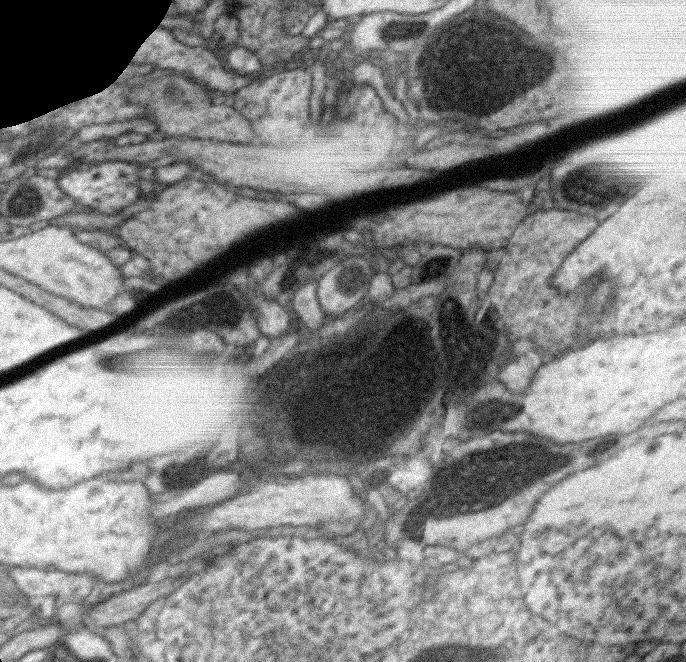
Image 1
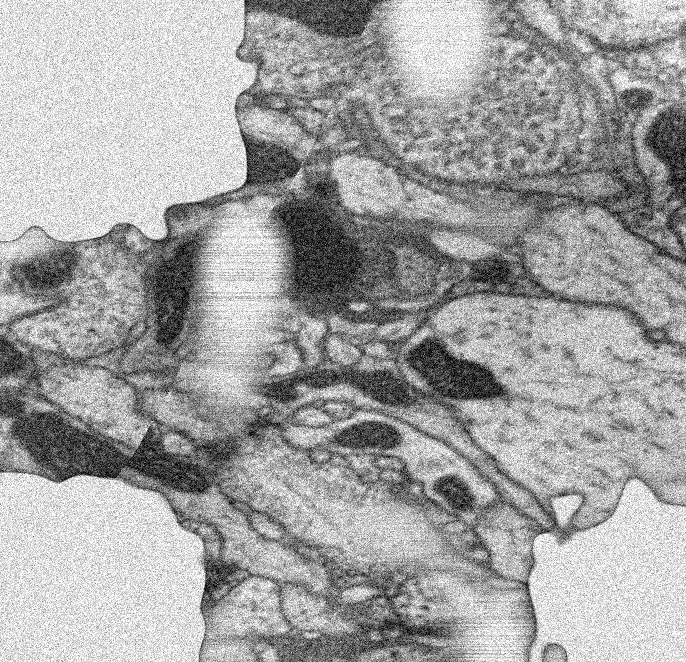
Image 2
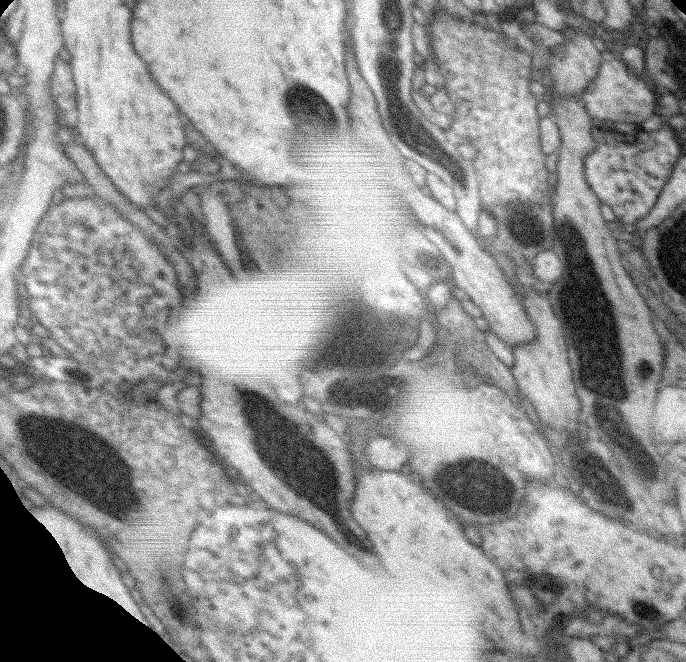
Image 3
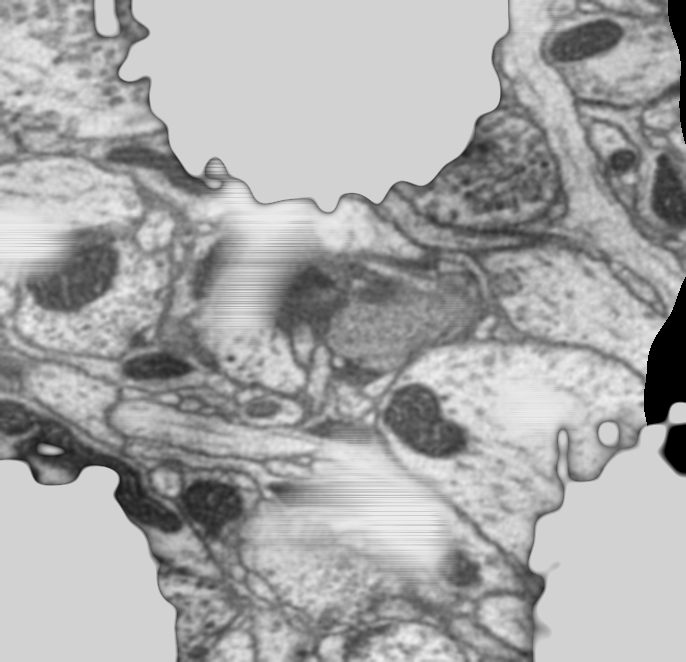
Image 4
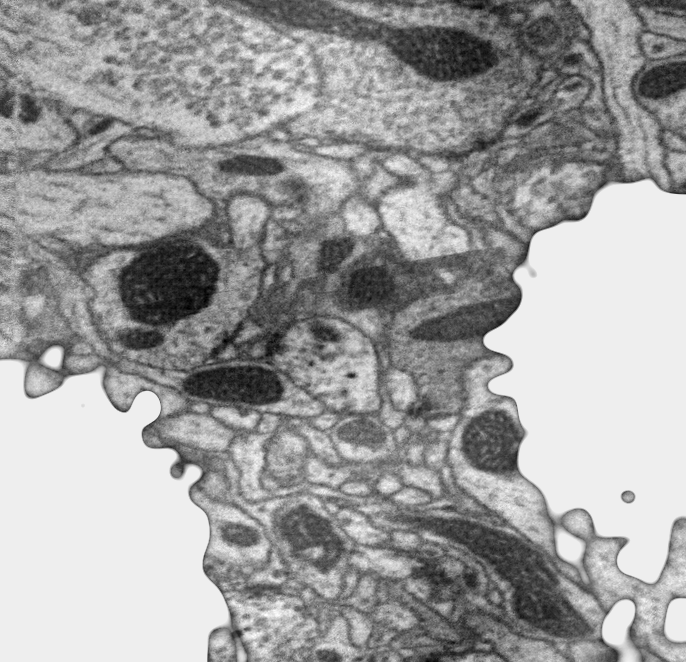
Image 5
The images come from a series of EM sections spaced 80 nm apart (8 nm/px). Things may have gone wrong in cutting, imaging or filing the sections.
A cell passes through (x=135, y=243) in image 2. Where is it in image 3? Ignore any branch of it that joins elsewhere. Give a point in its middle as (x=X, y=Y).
(x=385, y=452)

